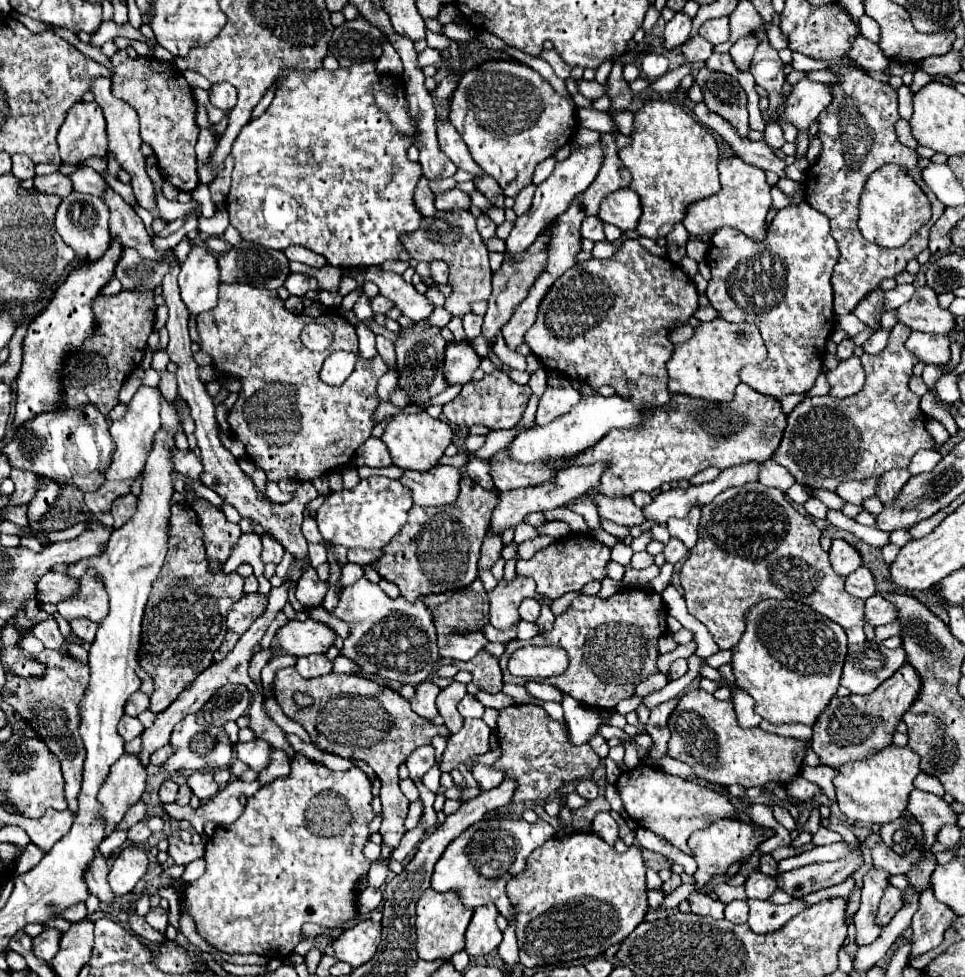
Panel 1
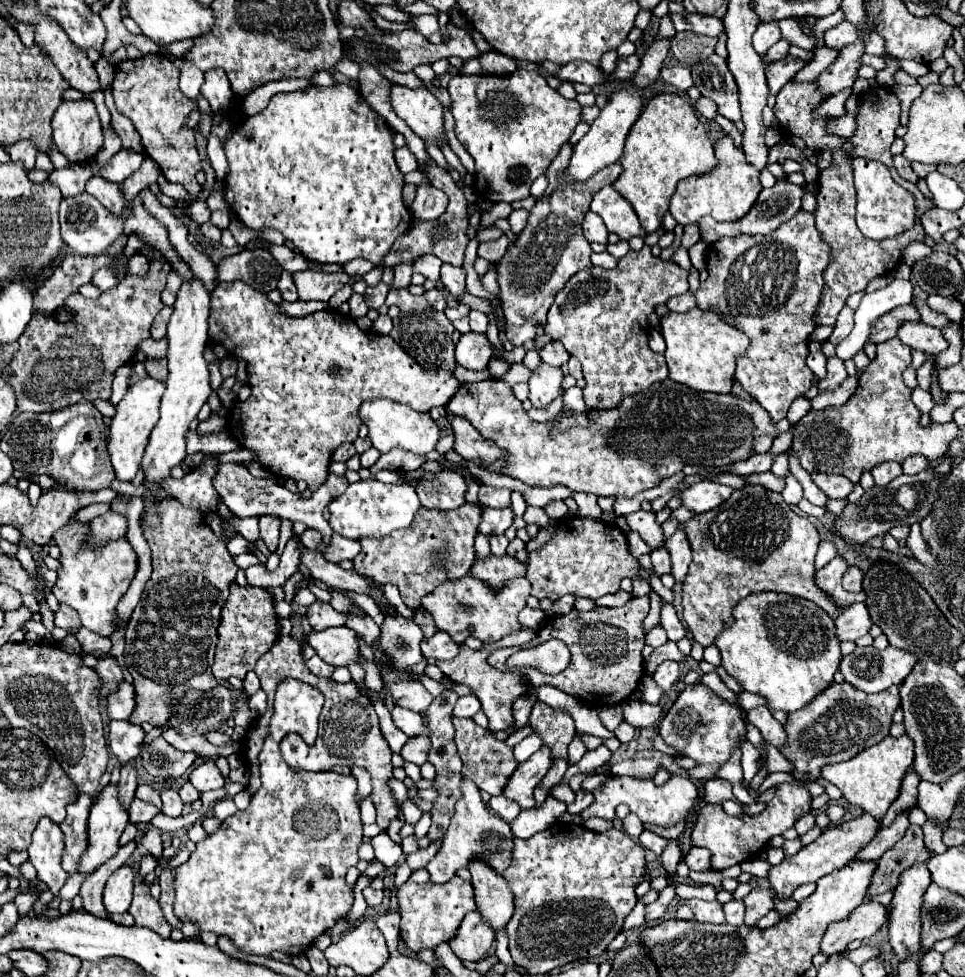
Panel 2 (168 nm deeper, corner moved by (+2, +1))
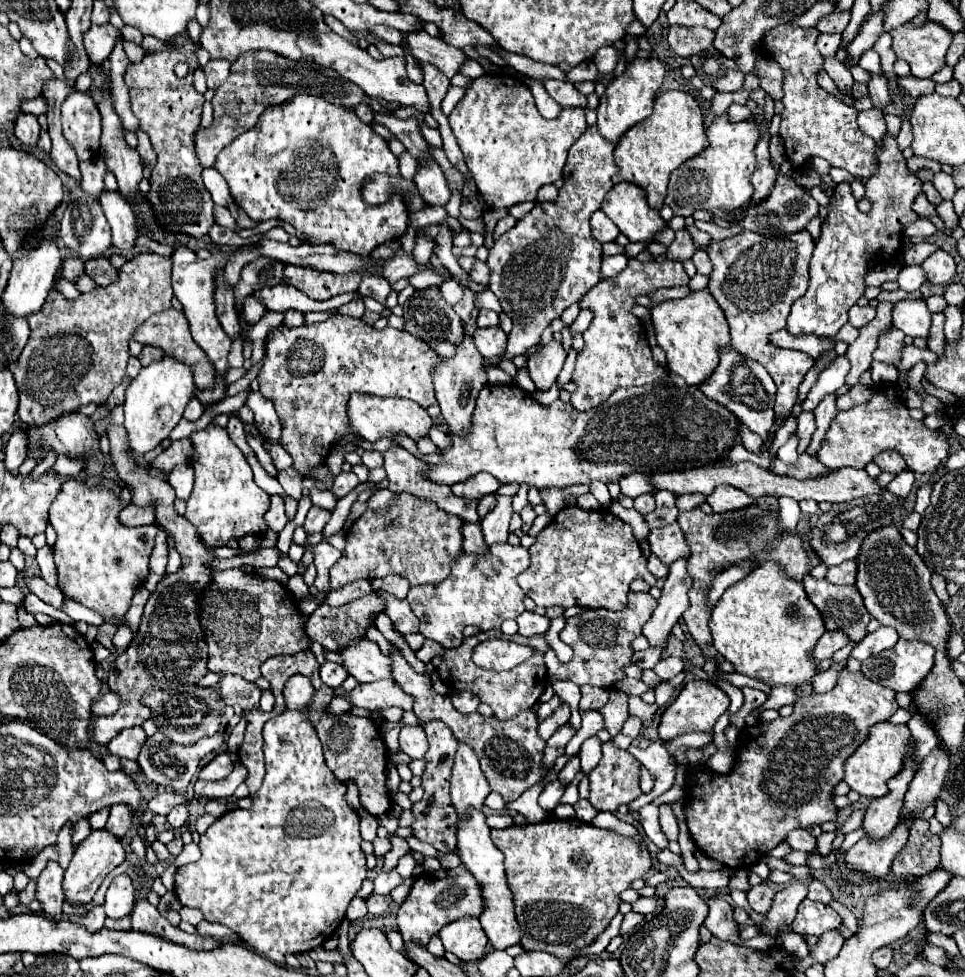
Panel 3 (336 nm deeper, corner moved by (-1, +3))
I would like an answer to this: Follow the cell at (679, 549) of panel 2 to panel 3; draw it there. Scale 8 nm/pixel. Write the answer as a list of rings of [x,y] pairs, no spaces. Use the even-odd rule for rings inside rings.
[[[677,559],[669,567],[669,575],[663,585],[663,593],[659,597],[659,605],[653,611],[651,619],[643,625],[643,635],[649,639],[651,645],[665,645],[667,637],[689,607],[687,591],[691,589],[691,577],[687,573],[687,559]]]

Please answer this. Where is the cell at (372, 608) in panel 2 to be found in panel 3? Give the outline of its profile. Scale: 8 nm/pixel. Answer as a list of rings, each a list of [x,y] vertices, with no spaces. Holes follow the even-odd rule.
[[[321,541],[319,545],[315,545],[315,567],[317,567],[317,579],[315,579],[313,585],[315,585],[319,591],[329,589],[329,570],[335,565],[335,561],[339,561],[339,557],[341,557],[341,551],[335,549],[331,543]]]

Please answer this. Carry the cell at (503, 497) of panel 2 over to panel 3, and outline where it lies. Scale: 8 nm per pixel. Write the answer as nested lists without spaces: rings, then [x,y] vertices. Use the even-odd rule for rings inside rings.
[[[493,493],[495,497],[495,509],[481,519],[481,529],[483,529],[483,537],[487,545],[495,545],[495,543],[505,543],[509,537],[509,519],[511,519],[511,499],[507,495],[499,495]]]

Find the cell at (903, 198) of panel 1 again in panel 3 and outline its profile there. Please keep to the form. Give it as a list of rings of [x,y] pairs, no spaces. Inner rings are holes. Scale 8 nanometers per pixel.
[[[791,23],[779,25],[765,33],[763,51],[773,57],[785,71],[783,79],[783,113],[781,139],[787,159],[793,167],[803,167],[811,157],[823,157],[835,167],[843,167],[853,177],[871,177],[877,171],[877,143],[857,127],[857,111],[829,95],[817,83],[817,73],[823,69],[823,57],[815,47],[817,29],[795,29]]]

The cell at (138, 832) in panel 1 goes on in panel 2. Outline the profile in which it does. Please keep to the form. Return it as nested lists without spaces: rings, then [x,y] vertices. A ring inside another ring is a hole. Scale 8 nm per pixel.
[[[130,841],[128,845],[124,845],[120,849],[120,853],[116,857],[112,857],[112,861],[106,861],[104,867],[100,867],[96,873],[92,873],[80,887],[80,897],[82,897],[82,907],[84,911],[88,911],[94,917],[106,917],[106,909],[102,905],[102,889],[106,885],[106,879],[118,869],[122,867],[128,857],[134,853],[136,849],[136,841]]]

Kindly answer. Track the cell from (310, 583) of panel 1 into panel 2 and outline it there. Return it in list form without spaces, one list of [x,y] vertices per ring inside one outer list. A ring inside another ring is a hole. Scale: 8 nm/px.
[[[316,601],[308,607],[308,623],[314,631],[318,629],[328,629],[328,627],[340,627],[340,625],[346,625],[346,615],[332,609],[332,605],[328,603],[322,603],[322,601]]]

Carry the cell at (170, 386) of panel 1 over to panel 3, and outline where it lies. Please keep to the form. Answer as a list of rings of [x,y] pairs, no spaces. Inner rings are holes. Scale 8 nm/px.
[[[145,345],[145,347],[143,347],[143,351],[141,351],[141,355],[139,355],[137,359],[141,361],[141,365],[143,365],[143,367],[147,367],[149,363],[153,363],[153,361],[159,361],[159,357],[163,357],[163,351],[159,351],[157,347]]]

